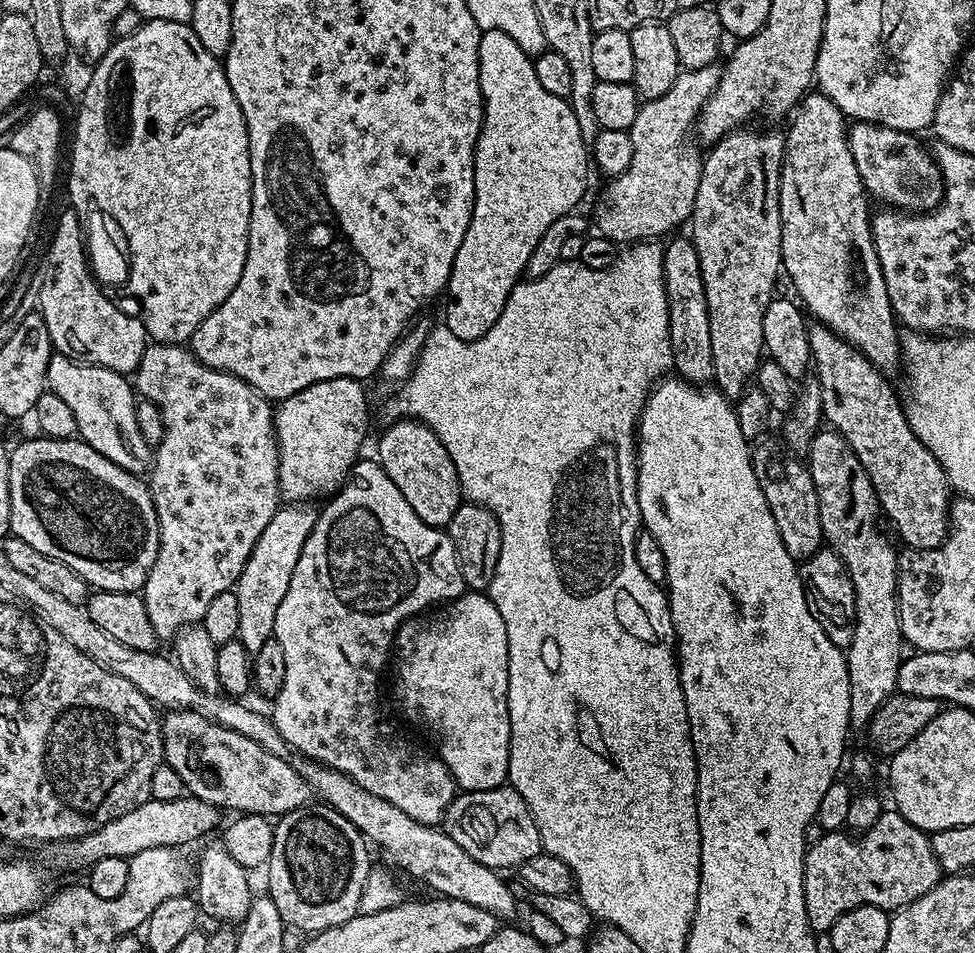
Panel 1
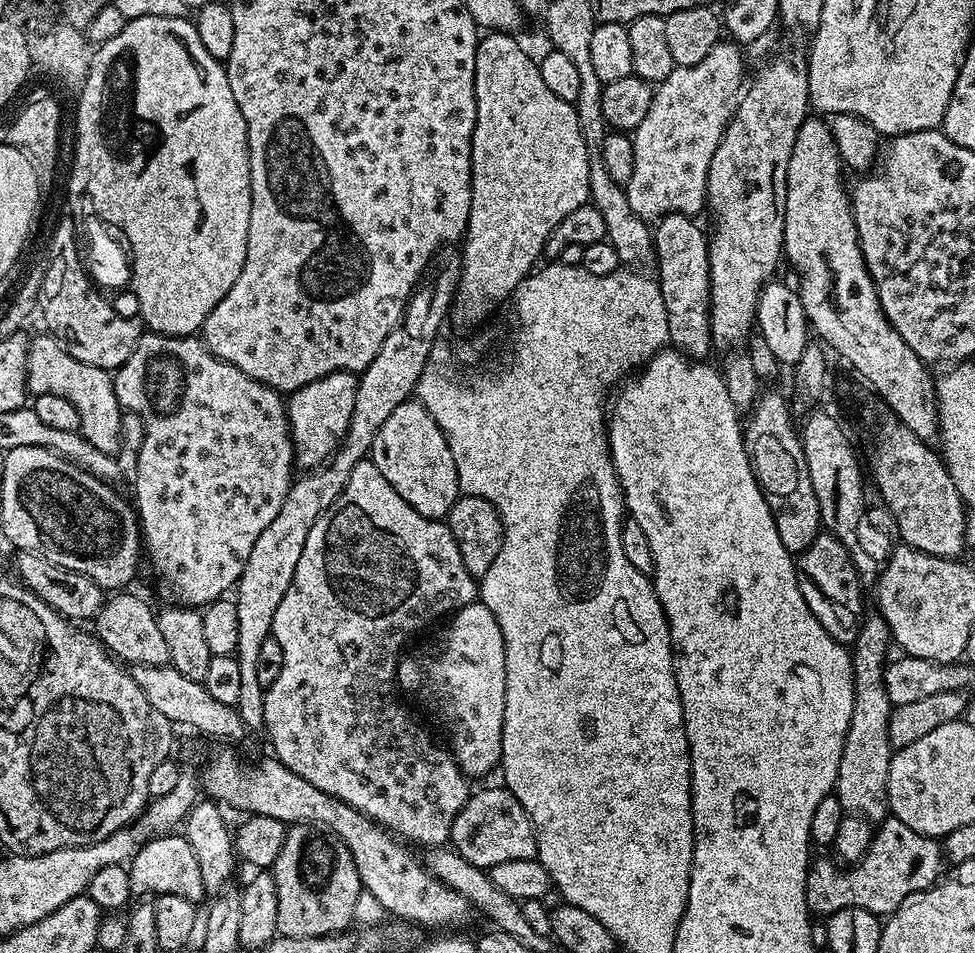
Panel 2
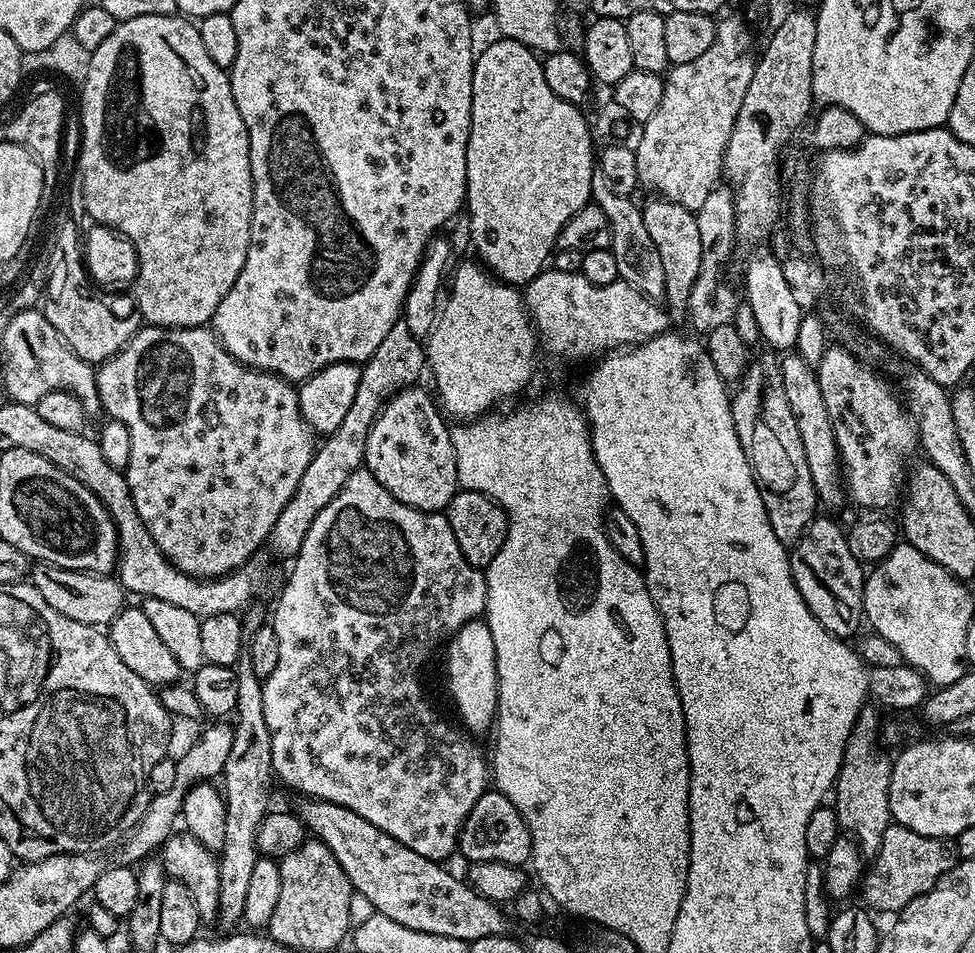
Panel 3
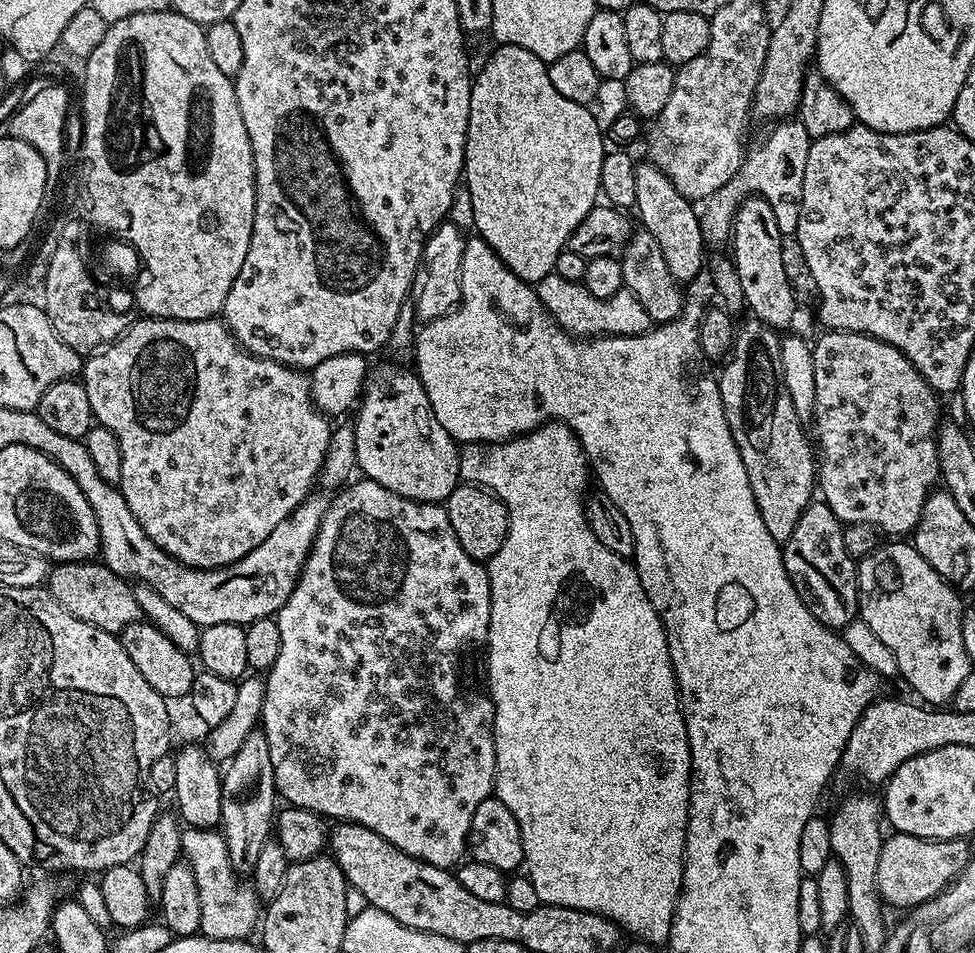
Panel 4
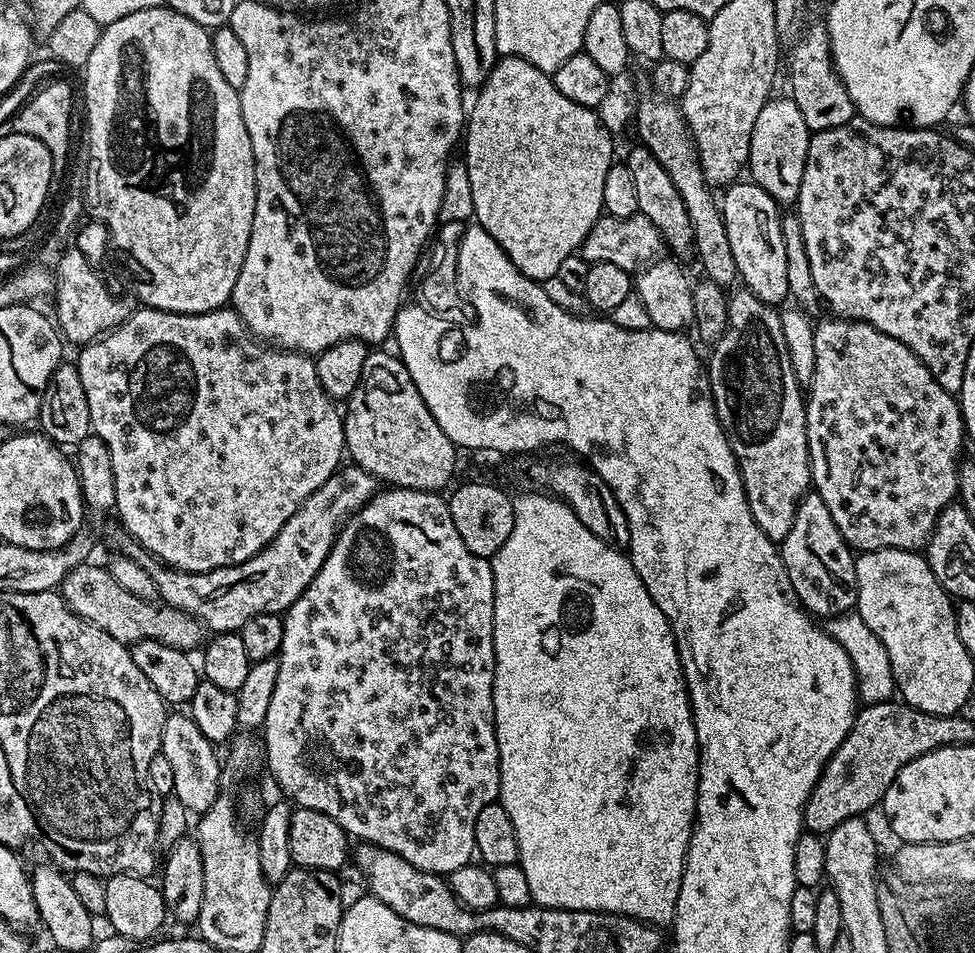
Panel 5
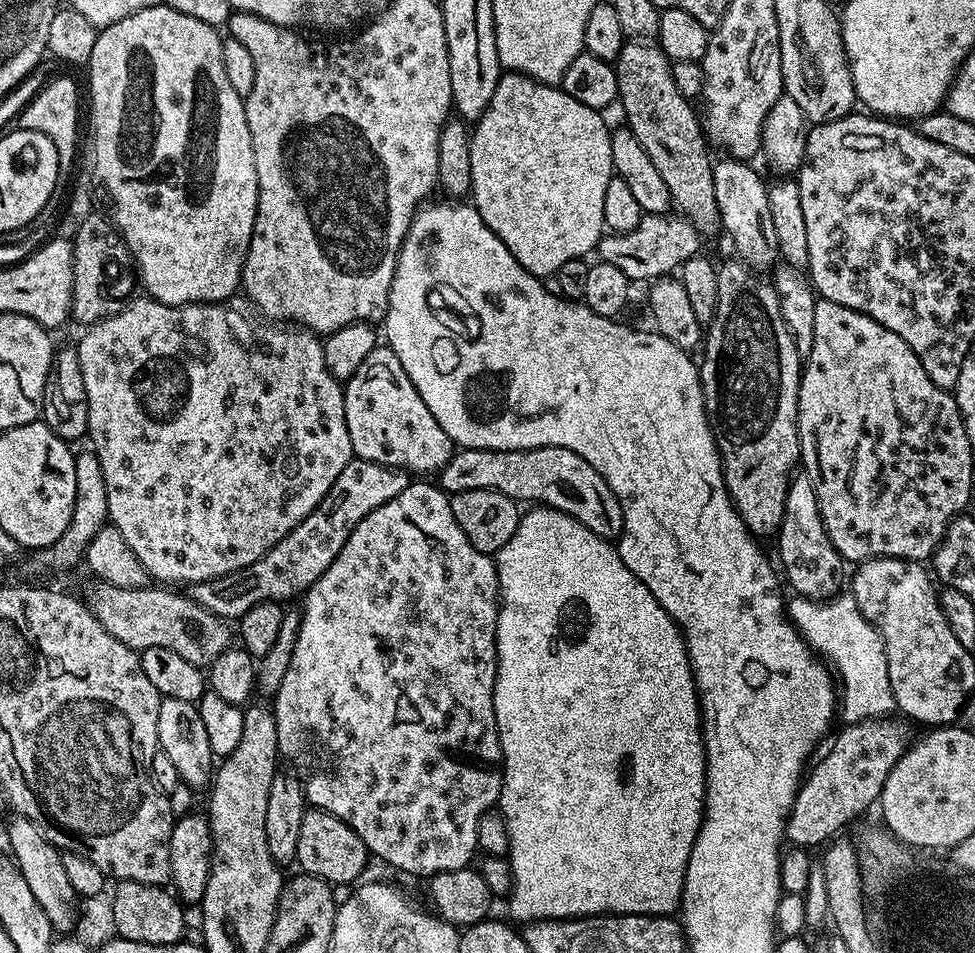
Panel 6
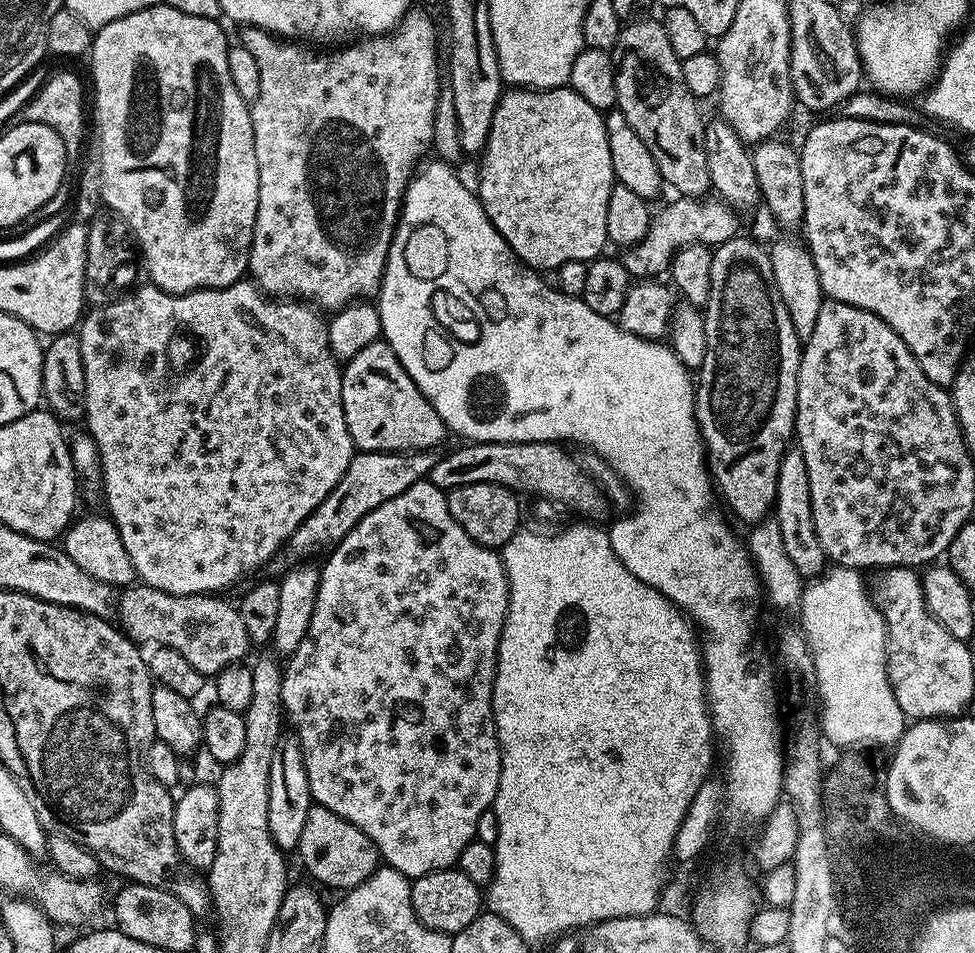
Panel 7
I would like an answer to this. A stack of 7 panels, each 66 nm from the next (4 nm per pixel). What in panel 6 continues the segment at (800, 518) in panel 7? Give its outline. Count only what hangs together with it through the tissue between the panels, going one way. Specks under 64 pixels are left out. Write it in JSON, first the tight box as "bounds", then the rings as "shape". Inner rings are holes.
{"bounds":[780,474,841,601],"shape":[[[806,474],[793,475],[786,490],[786,510],[780,523],[780,564],[783,579],[793,588],[792,592],[808,600],[825,601],[841,591],[838,550],[826,534],[822,514],[818,510],[818,494],[814,494],[814,482]],[[784,567],[784,572],[783,568]],[[788,579],[788,580],[787,580]]]}

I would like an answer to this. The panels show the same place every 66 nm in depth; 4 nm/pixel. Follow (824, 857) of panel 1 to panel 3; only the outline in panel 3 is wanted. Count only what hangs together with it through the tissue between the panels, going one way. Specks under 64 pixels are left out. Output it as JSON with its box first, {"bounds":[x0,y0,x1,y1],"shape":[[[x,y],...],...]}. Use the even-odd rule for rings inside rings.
{"bounds":[863,822,954,914],"shape":[[[895,822],[889,824],[882,838],[882,846],[871,861],[872,869],[869,867],[863,873],[863,903],[877,913],[880,911],[896,914],[914,898],[926,894],[952,869],[954,852],[949,845],[948,849],[944,844],[947,843],[935,836],[923,836]]]}

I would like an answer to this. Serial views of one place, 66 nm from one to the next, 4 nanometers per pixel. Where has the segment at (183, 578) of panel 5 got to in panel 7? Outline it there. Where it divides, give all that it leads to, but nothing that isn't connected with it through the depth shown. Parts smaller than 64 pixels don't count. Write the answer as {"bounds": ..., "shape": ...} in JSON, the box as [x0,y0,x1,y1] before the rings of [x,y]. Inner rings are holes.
{"bounds":[287,451,438,558],"shape":[[[357,451],[352,457],[350,466],[346,466],[346,474],[330,490],[325,500],[313,510],[308,517],[294,530],[288,539],[287,551],[301,552],[301,557],[308,558],[311,552],[319,548],[328,550],[343,536],[350,534],[354,526],[370,510],[382,506],[382,502],[390,502],[398,494],[410,490],[418,481],[425,479],[428,472],[435,466],[438,456],[435,451],[427,452],[361,452]]]}

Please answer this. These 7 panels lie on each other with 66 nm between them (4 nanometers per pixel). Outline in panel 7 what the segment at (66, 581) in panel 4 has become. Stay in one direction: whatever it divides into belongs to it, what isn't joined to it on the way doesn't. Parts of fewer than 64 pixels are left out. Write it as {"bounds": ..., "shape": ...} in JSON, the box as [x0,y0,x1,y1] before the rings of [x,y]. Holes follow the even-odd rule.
{"bounds":[114,587,253,678],"shape":[[[125,587],[119,593],[114,612],[117,617],[120,615],[118,624],[124,635],[137,644],[178,650],[206,678],[215,678],[231,664],[241,663],[248,648],[253,647],[235,603],[227,604],[216,594],[179,596],[157,588],[136,587]]]}

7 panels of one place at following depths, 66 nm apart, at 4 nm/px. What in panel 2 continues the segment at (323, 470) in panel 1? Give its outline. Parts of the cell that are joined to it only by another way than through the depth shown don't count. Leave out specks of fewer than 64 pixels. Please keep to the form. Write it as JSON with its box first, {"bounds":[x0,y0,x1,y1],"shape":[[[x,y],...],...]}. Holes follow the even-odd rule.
{"bounds":[287,372,357,470],"shape":[[[332,372],[318,378],[287,397],[288,430],[292,438],[294,460],[304,470],[317,469],[329,463],[333,452],[341,445],[341,440],[350,426],[354,412],[357,373]]]}

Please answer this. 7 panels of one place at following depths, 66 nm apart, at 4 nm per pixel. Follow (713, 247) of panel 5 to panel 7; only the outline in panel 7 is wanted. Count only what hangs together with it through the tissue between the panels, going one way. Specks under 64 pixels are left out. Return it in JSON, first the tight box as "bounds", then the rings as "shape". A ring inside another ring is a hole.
{"bounds":[612,18,709,198],"shape":[[[636,18],[625,23],[619,32],[618,42],[612,49],[616,61],[615,94],[617,111],[626,115],[630,126],[638,133],[638,138],[649,147],[654,162],[658,165],[665,185],[674,188],[677,195],[700,198],[709,193],[709,167],[706,166],[705,117],[702,118],[699,101],[682,75],[681,61],[671,49],[663,23],[650,18]]]}

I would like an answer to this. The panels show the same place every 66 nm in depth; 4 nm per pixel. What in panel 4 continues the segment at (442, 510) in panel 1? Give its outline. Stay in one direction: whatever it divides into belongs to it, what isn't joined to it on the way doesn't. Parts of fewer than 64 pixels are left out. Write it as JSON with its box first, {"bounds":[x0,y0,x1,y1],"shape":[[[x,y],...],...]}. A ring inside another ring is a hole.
{"bounds":[354,364,461,504],"shape":[[[392,364],[373,367],[354,415],[356,467],[378,486],[420,504],[439,504],[461,483],[461,449],[438,422],[415,371],[403,372]]]}

